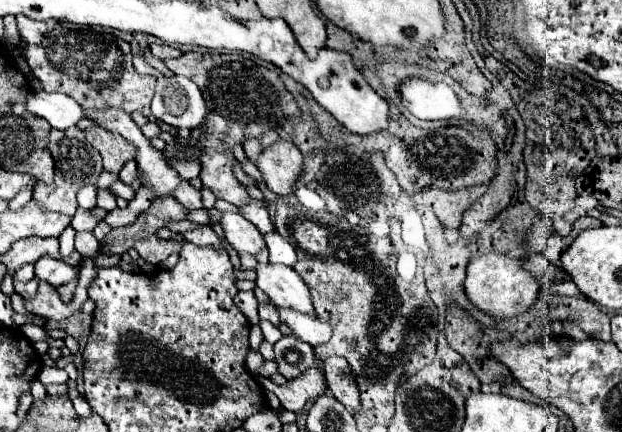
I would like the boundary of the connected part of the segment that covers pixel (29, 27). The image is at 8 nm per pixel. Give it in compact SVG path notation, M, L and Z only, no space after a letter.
M17 16L17 26L19 26L19 34L23 38L23 42L31 42L31 44L39 44L39 40L51 30L51 26L55 26L55 20L49 22L35 22L27 16Z

